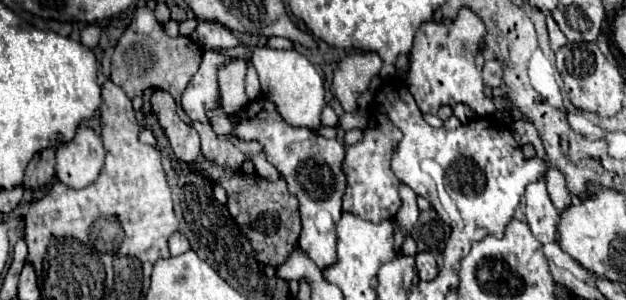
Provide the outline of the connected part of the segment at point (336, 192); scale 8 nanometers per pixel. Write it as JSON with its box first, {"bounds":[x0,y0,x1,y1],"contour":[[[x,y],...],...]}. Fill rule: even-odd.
{"bounds":[232,96,346,270],"contour":[[[266,96],[250,102],[232,120],[236,122],[234,134],[242,140],[260,142],[268,162],[278,168],[288,184],[290,194],[298,198],[302,220],[302,234],[298,244],[316,262],[316,266],[324,270],[336,260],[336,224],[342,216],[342,196],[346,190],[346,176],[342,172],[344,146],[336,140],[322,138],[314,130],[288,126]]]}

